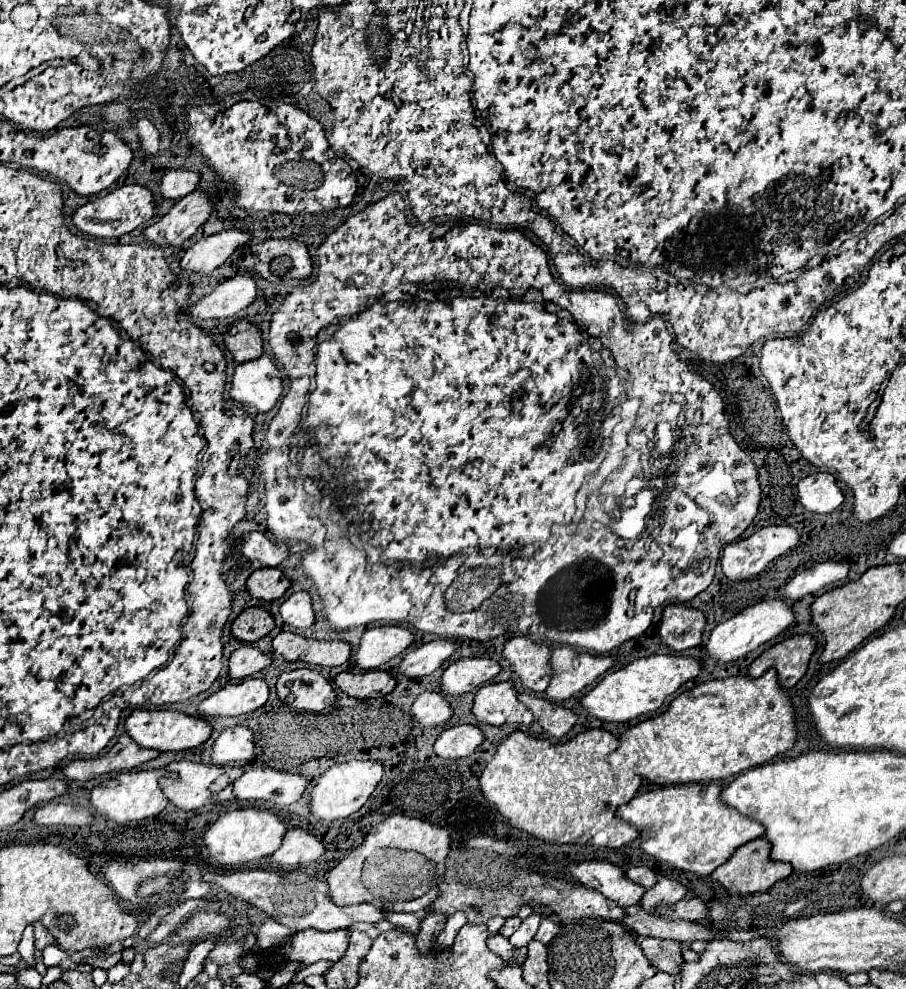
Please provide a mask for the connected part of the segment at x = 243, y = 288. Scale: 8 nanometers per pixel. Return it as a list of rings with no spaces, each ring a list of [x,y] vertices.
[[[237,274],[219,284],[209,296],[189,308],[195,318],[227,318],[253,304],[257,298],[255,278],[249,274]]]

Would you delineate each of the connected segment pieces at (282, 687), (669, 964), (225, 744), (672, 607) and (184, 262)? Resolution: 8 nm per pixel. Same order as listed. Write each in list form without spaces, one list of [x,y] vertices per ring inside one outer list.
[[[311,668],[281,674],[277,680],[277,694],[285,706],[305,712],[321,712],[337,700],[329,680],[319,670]]]
[[[643,938],[641,940],[641,950],[651,962],[661,972],[675,972],[683,964],[681,958],[681,944],[675,940],[661,940],[661,938]]]
[[[231,726],[225,728],[215,740],[213,764],[225,766],[233,762],[249,762],[255,752],[255,734],[247,726]]]
[[[669,604],[663,610],[659,636],[669,648],[681,652],[701,644],[705,624],[707,618],[701,610],[687,608],[681,604]]]
[[[239,228],[223,230],[213,236],[197,240],[181,258],[181,268],[189,272],[209,274],[219,268],[239,246],[251,240],[251,232],[243,232]]]

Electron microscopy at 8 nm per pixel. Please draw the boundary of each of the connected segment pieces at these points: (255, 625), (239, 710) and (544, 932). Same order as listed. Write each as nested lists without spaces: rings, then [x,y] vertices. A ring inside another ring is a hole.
[[[247,608],[237,616],[237,620],[231,626],[231,632],[237,640],[243,642],[255,642],[263,636],[267,636],[275,628],[275,620],[271,614],[263,608]]]
[[[261,678],[227,684],[199,704],[201,716],[239,716],[261,708],[269,698],[269,686]]]
[[[543,916],[541,918],[541,926],[539,926],[537,934],[535,934],[535,940],[547,944],[547,942],[551,942],[553,936],[557,936],[557,932],[559,932],[559,924],[553,922],[549,916]]]

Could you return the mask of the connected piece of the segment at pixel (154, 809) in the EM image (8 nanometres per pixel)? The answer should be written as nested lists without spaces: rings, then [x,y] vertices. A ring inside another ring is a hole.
[[[133,770],[133,772],[123,772],[117,774],[111,780],[105,780],[103,784],[95,786],[91,792],[91,804],[95,808],[97,814],[103,814],[105,818],[125,824],[125,822],[133,822],[133,820],[143,820],[143,818],[151,818],[157,816],[159,812],[163,812],[169,806],[167,796],[161,792],[157,780],[159,776],[163,776],[167,770]]]

